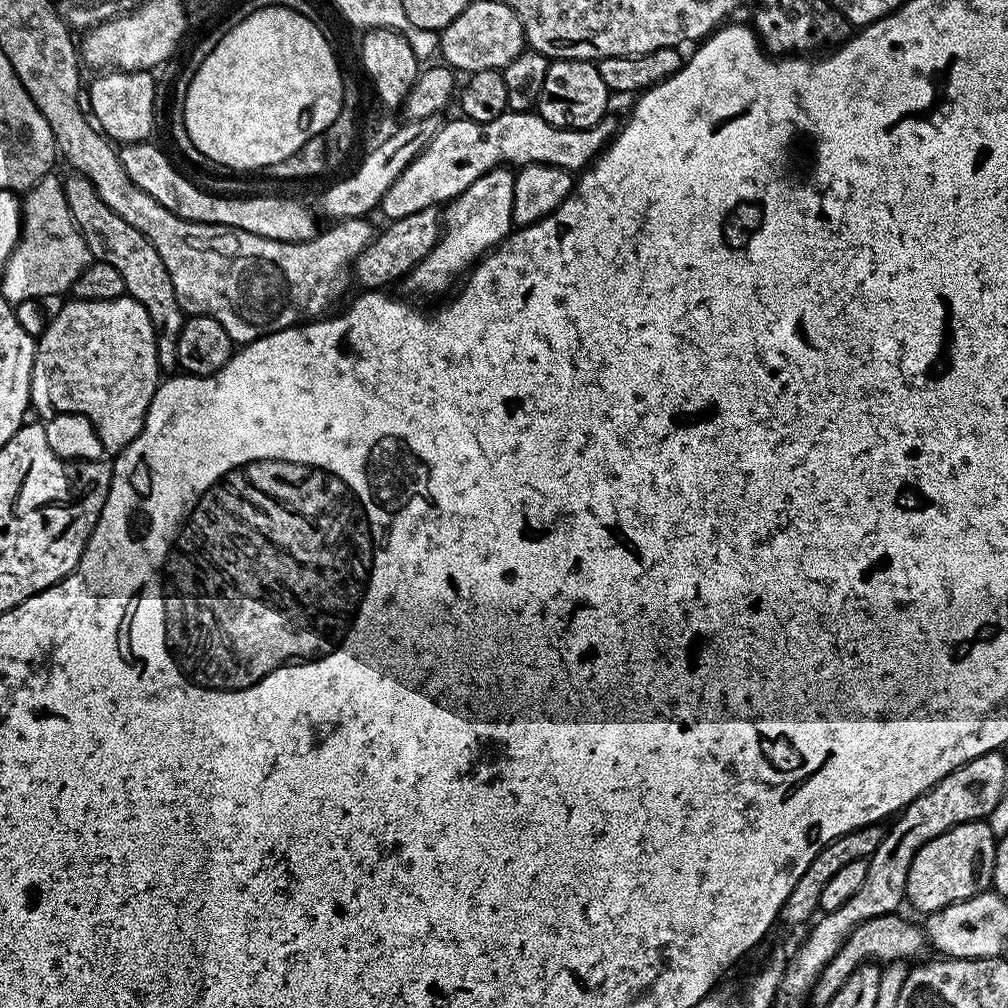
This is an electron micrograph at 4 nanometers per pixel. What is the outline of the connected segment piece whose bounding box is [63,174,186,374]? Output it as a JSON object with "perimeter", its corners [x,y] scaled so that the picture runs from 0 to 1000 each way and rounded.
{"perimeter":[[[67,173],[63,176],[63,191],[69,204],[69,212],[76,226],[83,233],[87,252],[91,258],[104,258],[117,272],[121,272],[123,289],[128,295],[143,305],[155,332],[155,350],[160,366],[171,371],[177,365],[177,331],[183,322],[185,312],[177,304],[177,296],[173,292],[173,280],[169,280],[169,272],[165,272],[165,264],[161,264],[161,256],[157,256],[157,248],[145,235],[125,216],[117,216],[101,196],[93,188],[93,185],[83,175]]]}

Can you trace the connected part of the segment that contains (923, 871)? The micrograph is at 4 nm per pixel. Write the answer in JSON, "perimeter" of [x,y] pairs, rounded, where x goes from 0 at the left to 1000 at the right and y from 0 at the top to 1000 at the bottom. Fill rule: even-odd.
{"perimeter":[[[963,813],[947,817],[942,823],[931,827],[931,831],[919,835],[915,843],[907,847],[907,855],[903,855],[897,884],[900,896],[905,896],[916,907],[924,907],[946,895],[981,884],[984,881],[989,832],[989,826],[984,824],[979,813]]]}

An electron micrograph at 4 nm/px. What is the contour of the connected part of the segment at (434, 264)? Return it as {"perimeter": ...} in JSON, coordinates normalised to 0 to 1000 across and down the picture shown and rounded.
{"perimeter":[[[507,166],[487,167],[447,199],[438,210],[437,238],[431,248],[423,252],[423,256],[419,256],[419,260],[415,260],[415,264],[411,264],[411,268],[405,271],[403,282],[413,290],[433,294],[442,289],[448,281],[451,283],[452,274],[459,275],[476,255],[484,253],[493,242],[499,240],[510,226],[508,205],[511,180]]]}

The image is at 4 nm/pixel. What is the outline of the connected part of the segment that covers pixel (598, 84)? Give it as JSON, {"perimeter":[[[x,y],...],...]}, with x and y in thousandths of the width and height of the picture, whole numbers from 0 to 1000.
{"perimeter":[[[550,60],[542,69],[542,81],[538,81],[536,98],[531,110],[546,125],[555,127],[588,127],[593,120],[600,118],[605,92],[597,73],[593,73],[591,63],[586,60]]]}

